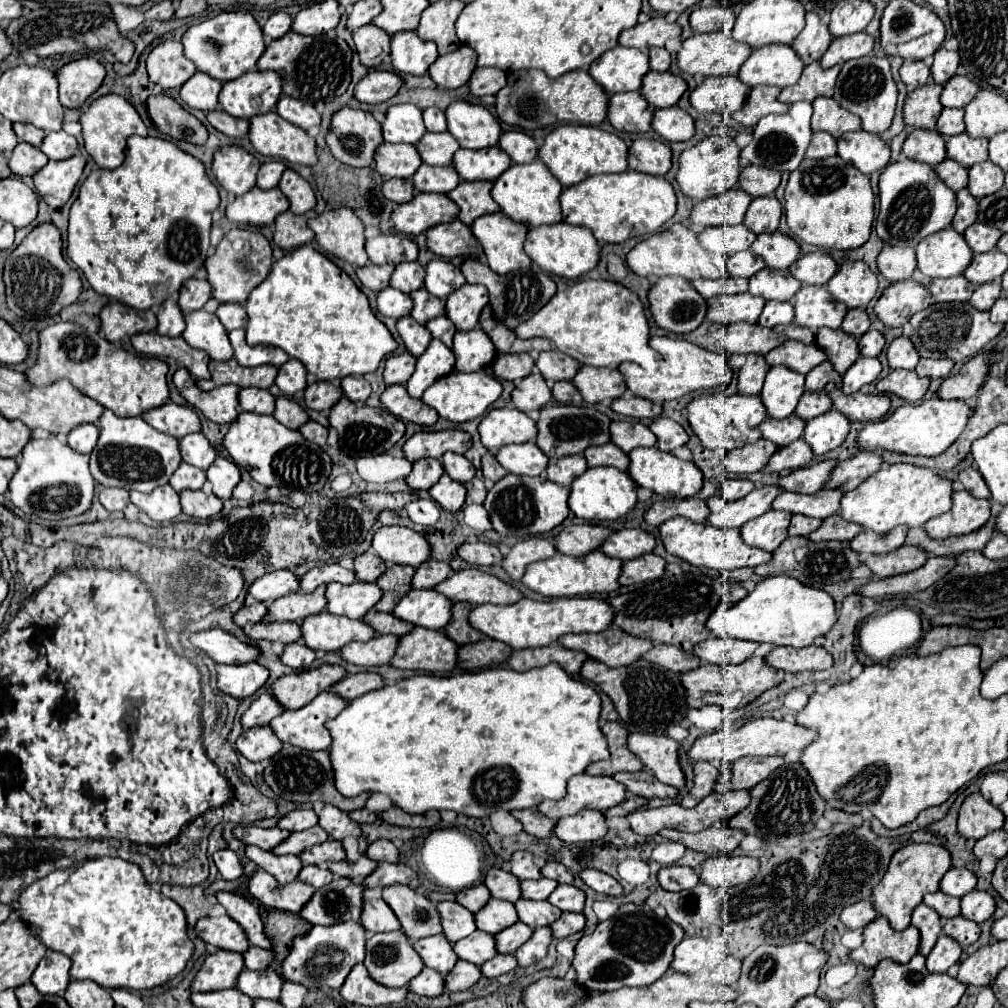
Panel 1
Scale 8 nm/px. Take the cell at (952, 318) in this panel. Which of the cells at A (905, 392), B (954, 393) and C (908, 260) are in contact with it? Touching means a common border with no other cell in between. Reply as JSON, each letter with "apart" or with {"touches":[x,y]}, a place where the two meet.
{"A":{"touches":[920,375]},"B":{"touches":[972,357]},"C":"apart"}

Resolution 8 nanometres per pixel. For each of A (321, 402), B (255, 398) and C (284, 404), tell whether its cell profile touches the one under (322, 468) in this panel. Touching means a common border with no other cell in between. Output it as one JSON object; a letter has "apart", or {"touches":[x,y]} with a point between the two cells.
{"A":"apart","B":{"touches":[255,412]},"C":{"touches":[283,424]}}

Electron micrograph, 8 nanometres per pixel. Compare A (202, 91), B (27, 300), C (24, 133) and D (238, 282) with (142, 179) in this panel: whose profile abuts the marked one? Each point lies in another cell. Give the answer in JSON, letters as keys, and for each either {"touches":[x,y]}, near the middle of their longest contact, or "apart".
{"A":"apart","B":{"touches":[75,267]},"C":"apart","D":{"touches":[206,257]}}

